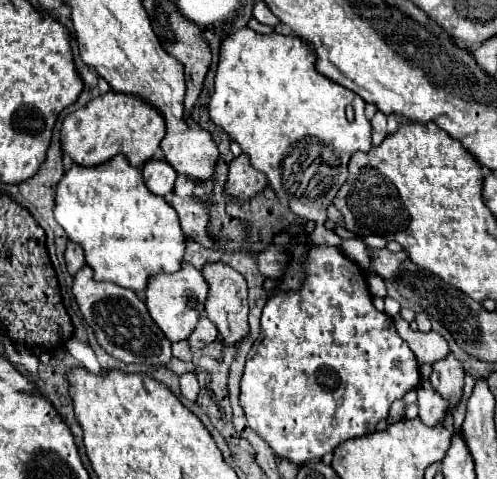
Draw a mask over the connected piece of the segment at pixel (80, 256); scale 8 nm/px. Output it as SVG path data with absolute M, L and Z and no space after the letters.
M68 241L64 259L66 259L66 269L68 269L70 275L76 275L86 265L86 261L84 261L84 249L78 243L72 243L72 241Z

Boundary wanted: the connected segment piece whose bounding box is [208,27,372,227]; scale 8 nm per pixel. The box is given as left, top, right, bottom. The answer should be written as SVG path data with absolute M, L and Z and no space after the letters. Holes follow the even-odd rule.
M244 27L244 29L236 31L236 33L228 35L228 37L222 39L222 43L220 43L220 63L218 63L218 71L216 71L216 79L214 79L214 95L212 95L210 105L208 105L208 109L210 109L210 119L212 119L218 127L222 127L222 129L242 147L242 151L250 157L252 167L254 167L256 171L262 171L262 173L268 177L270 187L274 189L274 193L278 195L278 199L280 199L284 205L290 205L290 209L292 209L298 217L316 221L316 223L318 223L316 227L324 227L324 221L326 221L326 207L332 203L334 195L338 193L338 187L346 181L346 175L348 175L346 165L348 165L348 161L350 161L350 155L356 153L356 151L370 151L370 147L372 147L372 139L370 139L370 121L368 121L366 115L364 115L364 107L366 107L366 101L364 101L360 95L352 93L350 89L342 87L342 85L334 83L332 79L324 77L322 73L318 73L318 69L316 69L316 53L310 49L308 43L302 43L302 41L300 41L298 37L294 37L294 35L280 35L280 33L260 35L260 33L256 33L256 31L248 29L248 27ZM348 105L352 105L352 107L354 107L354 113L356 113L356 117L354 117L352 123L348 123L348 119L346 119L346 107L348 107Z

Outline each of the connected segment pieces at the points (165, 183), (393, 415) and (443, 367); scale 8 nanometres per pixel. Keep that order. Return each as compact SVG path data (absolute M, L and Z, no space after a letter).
M150 159L142 165L144 183L154 195L168 195L174 189L176 175L176 169L164 159Z
M403 400L395 401L389 410L389 415L387 417L388 424L393 424L401 420L404 415L405 407L406 405Z
M448 355L442 361L436 361L430 381L432 381L432 389L436 393L440 393L442 399L448 403L450 415L452 415L452 409L464 397L464 369L462 369L462 363L454 355Z

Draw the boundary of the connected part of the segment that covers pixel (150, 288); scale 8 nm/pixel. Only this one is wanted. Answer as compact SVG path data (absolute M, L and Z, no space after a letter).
M182 261L176 273L152 275L148 279L144 297L146 297L146 307L150 311L150 317L164 331L164 335L170 341L182 341L182 339L188 339L190 331L198 323L198 317L204 309L204 301L208 297L208 283L204 281L202 273L190 261Z

